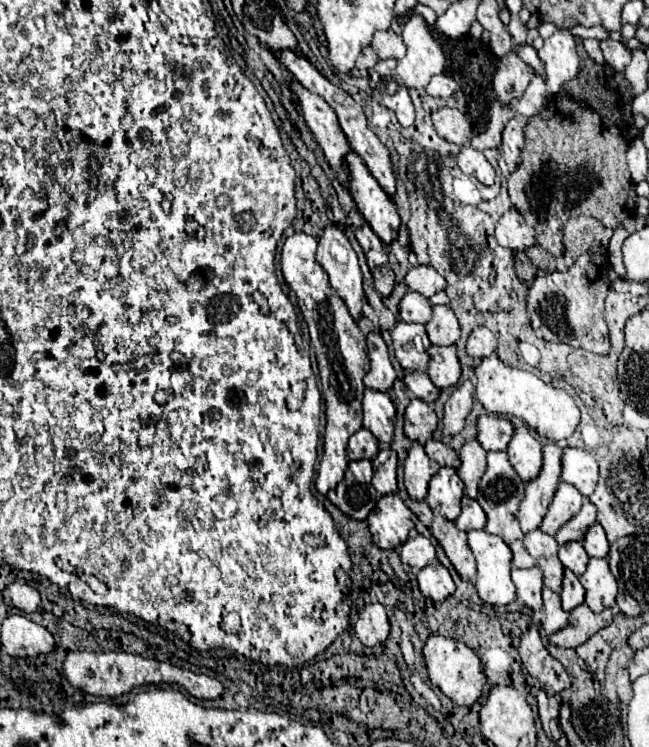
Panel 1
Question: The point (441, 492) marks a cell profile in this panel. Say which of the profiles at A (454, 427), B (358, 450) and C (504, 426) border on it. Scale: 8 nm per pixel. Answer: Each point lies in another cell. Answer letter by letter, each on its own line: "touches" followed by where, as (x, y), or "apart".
A: apart
B: apart
C: apart

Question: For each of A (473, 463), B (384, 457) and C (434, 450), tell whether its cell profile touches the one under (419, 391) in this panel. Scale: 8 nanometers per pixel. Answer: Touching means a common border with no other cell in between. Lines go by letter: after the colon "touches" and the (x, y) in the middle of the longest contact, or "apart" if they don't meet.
A: apart
B: apart
C: apart

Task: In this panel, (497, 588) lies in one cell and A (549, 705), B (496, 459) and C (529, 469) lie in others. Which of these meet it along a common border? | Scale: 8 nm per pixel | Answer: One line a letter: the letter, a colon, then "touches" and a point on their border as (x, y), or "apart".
A: apart
B: touches (503, 541)
C: apart

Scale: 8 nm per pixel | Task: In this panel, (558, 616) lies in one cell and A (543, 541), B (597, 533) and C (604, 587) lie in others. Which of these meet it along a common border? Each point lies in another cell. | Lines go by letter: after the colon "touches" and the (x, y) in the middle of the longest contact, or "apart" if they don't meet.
A: touches (551, 590)
B: apart
C: apart

